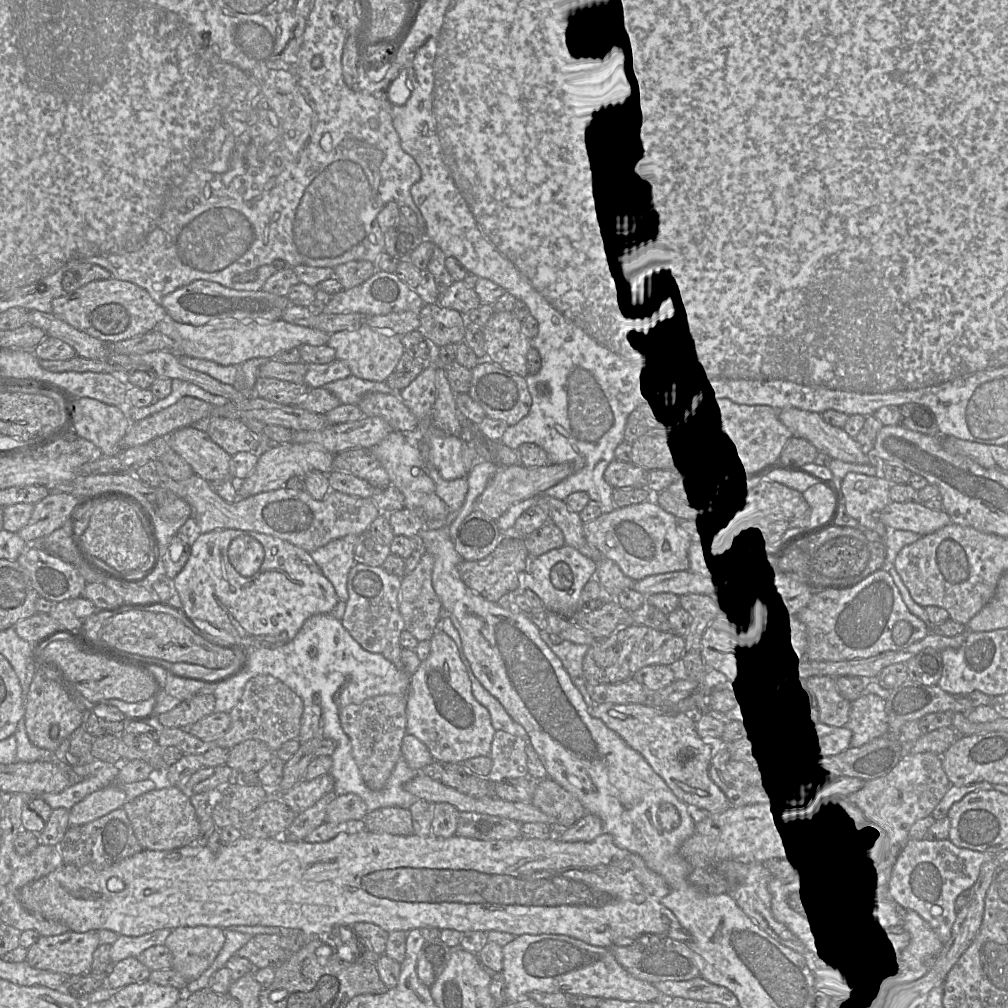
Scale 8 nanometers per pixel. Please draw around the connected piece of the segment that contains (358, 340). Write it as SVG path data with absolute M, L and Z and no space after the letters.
M367 324L357 329L343 330L330 335L326 345L335 350L336 359L348 365L352 375L377 382L386 382L405 352L399 335L383 332Z

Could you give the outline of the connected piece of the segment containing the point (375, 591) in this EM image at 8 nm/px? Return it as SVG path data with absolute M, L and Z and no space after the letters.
M355 563L348 574L348 600L342 625L364 650L382 654L398 670L405 672L399 643L400 634L405 629L399 611L400 587L401 578L388 573L382 566Z

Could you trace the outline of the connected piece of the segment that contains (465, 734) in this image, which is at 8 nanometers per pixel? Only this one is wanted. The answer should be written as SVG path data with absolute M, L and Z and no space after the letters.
M443 631L433 634L430 653L411 675L407 697L406 730L423 742L434 760L458 763L489 756L495 734L488 710L473 696L471 682L455 642Z

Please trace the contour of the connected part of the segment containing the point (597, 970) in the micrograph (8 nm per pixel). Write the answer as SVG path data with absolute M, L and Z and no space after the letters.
M523 934L515 936L502 948L506 1002L518 1001L532 991L541 991L600 999L666 1003L667 996L654 984L631 975L617 962L609 947L591 945L562 934Z

